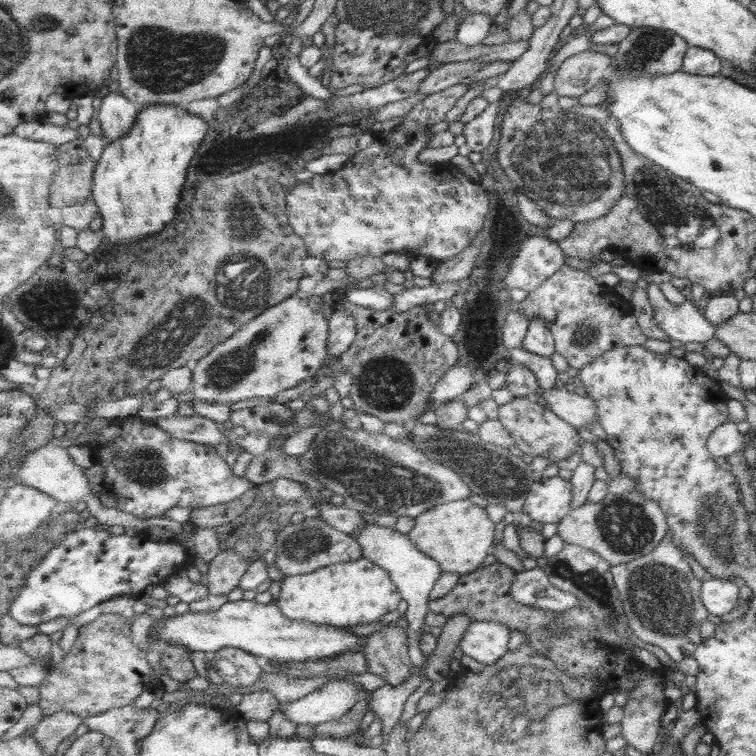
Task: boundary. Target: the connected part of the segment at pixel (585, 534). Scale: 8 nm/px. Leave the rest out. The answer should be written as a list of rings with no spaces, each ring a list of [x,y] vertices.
[[[633,491],[621,495],[607,493],[599,502],[585,502],[575,510],[569,510],[569,514],[559,520],[555,534],[563,544],[585,548],[614,566],[652,552],[667,532],[665,516],[659,506]]]

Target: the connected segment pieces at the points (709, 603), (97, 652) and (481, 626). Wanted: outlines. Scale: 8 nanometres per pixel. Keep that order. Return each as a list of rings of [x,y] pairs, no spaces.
[[[705,577],[700,582],[699,599],[705,611],[720,617],[735,608],[738,584],[727,580]]]
[[[109,614],[79,628],[73,647],[63,654],[62,663],[49,664],[49,675],[38,687],[41,696],[38,705],[43,716],[59,711],[73,712],[83,718],[103,714],[132,705],[143,691],[162,691],[163,685],[159,680],[161,673],[180,683],[187,683],[197,677],[197,670],[189,659],[191,650],[183,644],[167,642],[159,666],[149,666],[145,658],[146,651],[133,644],[131,628],[125,621],[121,616]]]
[[[476,621],[459,644],[463,654],[483,665],[497,664],[510,652],[511,628],[491,621]]]

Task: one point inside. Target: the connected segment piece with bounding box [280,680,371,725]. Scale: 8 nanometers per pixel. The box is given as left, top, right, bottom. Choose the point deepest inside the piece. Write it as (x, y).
(335, 699)

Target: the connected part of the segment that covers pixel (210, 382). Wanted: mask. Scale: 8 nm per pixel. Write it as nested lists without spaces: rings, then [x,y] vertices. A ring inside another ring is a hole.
[[[293,295],[281,304],[267,307],[265,311],[251,320],[243,323],[235,334],[223,341],[210,354],[196,361],[193,371],[193,393],[200,399],[215,404],[235,404],[249,398],[273,398],[287,388],[295,388],[299,382],[317,376],[323,364],[326,364],[330,348],[330,319],[325,318],[322,297],[298,298]]]

